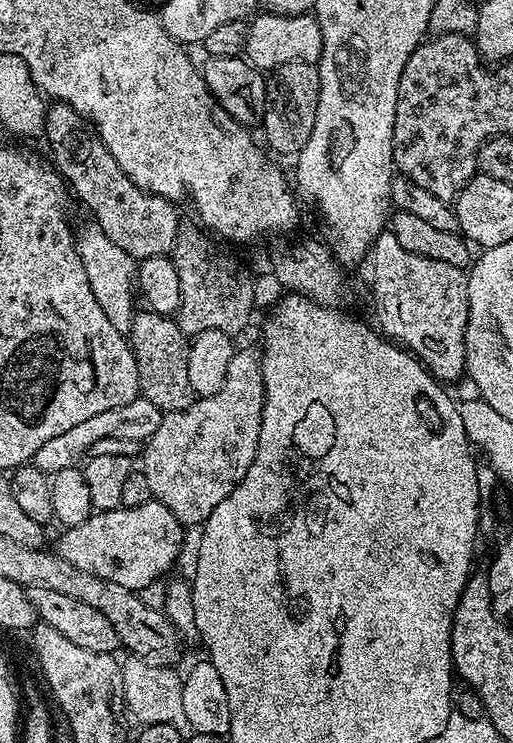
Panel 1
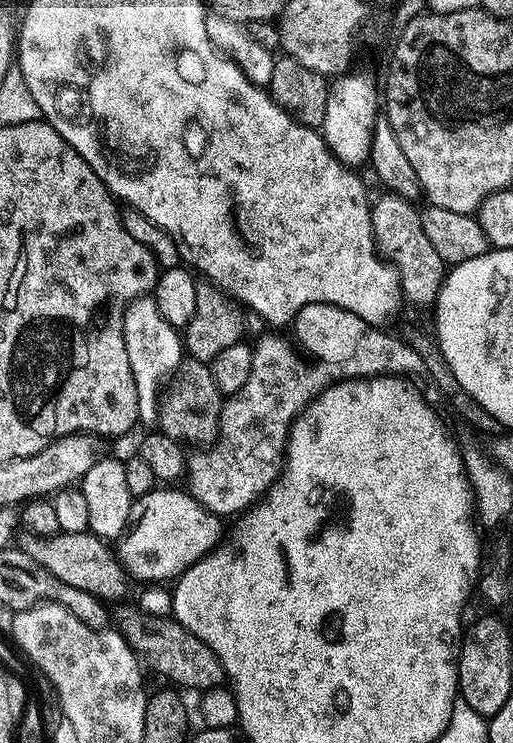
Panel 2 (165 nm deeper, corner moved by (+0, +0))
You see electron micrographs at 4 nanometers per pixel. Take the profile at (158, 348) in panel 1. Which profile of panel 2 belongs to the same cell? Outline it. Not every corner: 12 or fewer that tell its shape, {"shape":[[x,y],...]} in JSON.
{"shape":[[185,358],[160,397],[159,431],[207,446],[222,393],[205,361]]}

